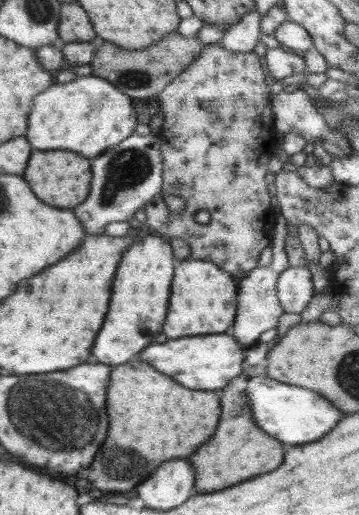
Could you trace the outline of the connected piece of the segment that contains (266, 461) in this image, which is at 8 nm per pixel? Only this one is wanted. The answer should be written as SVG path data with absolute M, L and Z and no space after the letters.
M241 374L231 379L227 386L219 391L221 417L219 417L217 429L214 435L195 451L195 455L189 457L195 469L195 485L190 493L191 498L221 491L223 488L274 471L283 464L287 447L255 424L251 406L247 404L247 394L245 394L247 381L247 375Z

